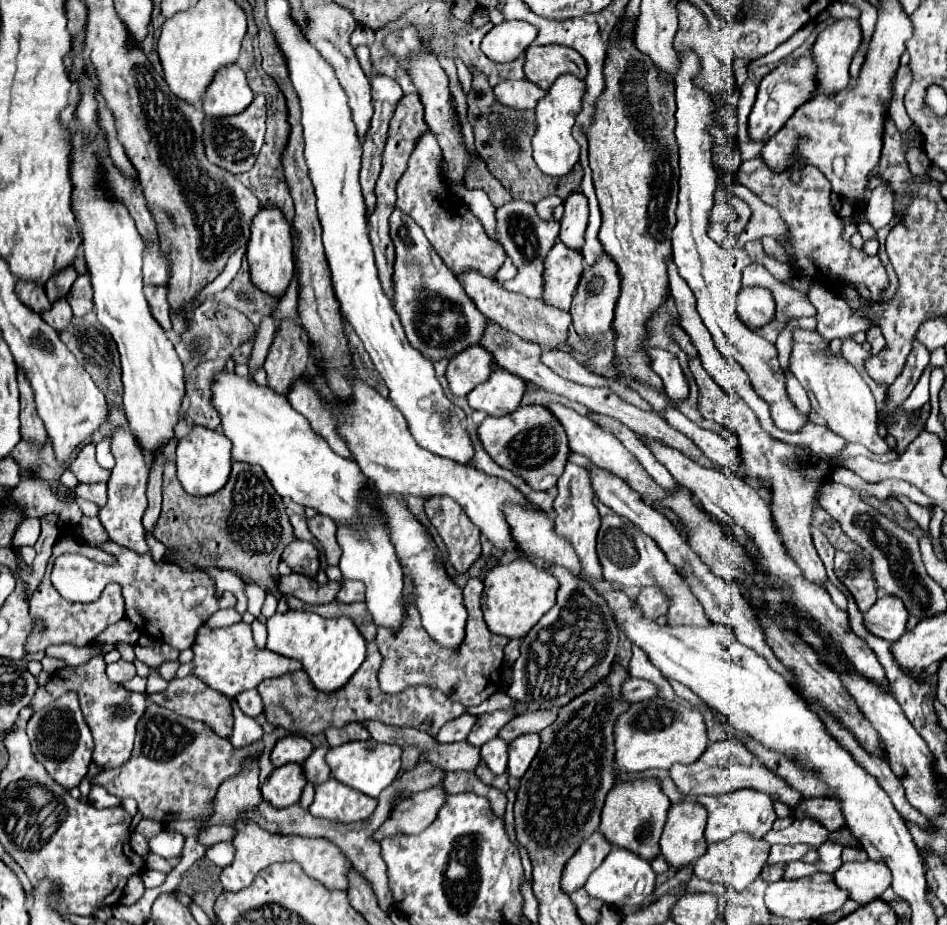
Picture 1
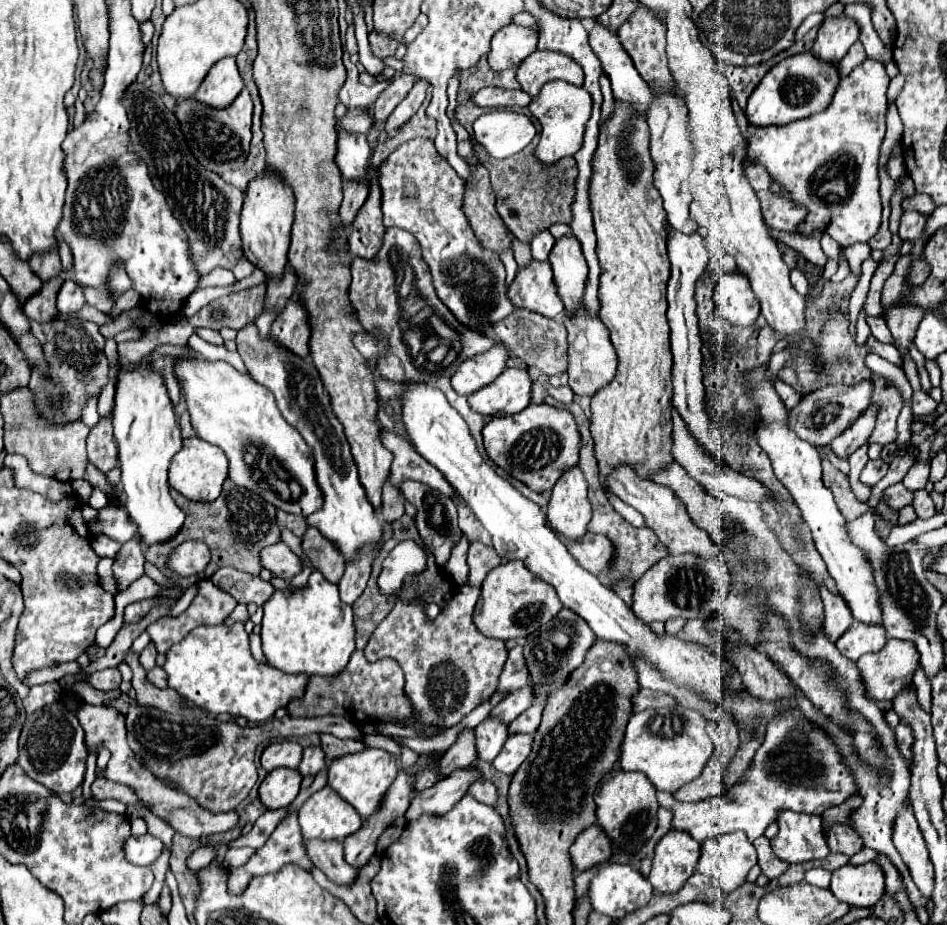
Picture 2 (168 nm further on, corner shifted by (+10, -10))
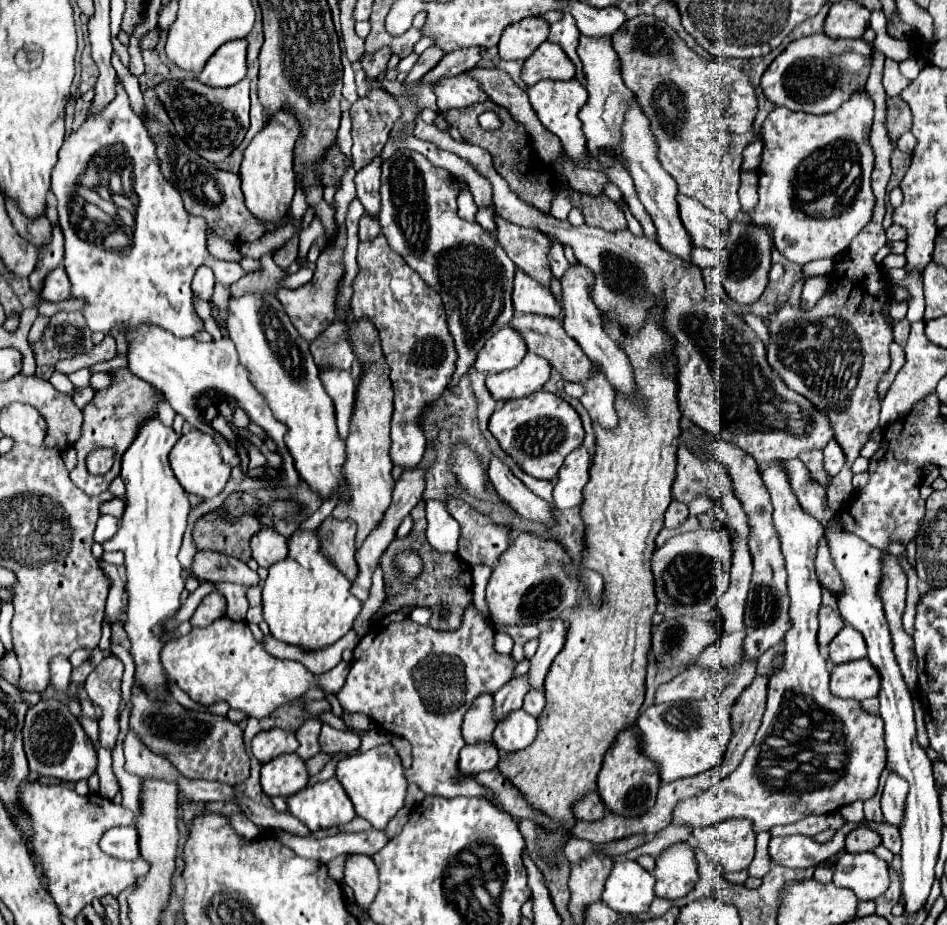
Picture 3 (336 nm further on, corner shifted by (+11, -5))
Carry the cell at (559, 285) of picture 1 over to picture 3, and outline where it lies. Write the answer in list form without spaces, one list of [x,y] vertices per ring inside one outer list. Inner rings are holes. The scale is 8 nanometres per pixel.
[[[515,270],[513,280],[513,308],[519,314],[541,314],[549,318],[559,318],[561,306],[555,296],[543,288],[537,280],[527,276],[523,270]]]

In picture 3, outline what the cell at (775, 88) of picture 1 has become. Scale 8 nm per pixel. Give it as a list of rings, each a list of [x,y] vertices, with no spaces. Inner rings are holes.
[[[823,32],[793,40],[767,68],[761,86],[775,106],[807,114],[827,114],[837,110],[857,88],[865,86],[873,62],[873,46],[863,38],[833,40]]]

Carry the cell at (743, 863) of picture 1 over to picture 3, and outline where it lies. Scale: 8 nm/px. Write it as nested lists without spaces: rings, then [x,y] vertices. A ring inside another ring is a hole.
[[[729,818],[709,828],[695,828],[691,842],[725,872],[745,870],[755,856],[753,824],[745,818]]]

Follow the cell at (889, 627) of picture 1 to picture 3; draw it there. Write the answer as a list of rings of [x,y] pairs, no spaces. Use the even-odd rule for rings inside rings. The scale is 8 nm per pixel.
[[[845,626],[829,644],[829,660],[833,664],[843,664],[851,660],[861,660],[867,656],[867,646],[861,636],[853,626]]]

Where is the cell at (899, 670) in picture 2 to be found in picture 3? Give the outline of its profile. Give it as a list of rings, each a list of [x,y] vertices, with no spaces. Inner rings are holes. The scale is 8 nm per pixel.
[[[867,658],[845,662],[841,666],[831,668],[831,682],[829,688],[839,698],[853,698],[853,700],[865,700],[873,698],[879,692],[879,674],[869,664]]]

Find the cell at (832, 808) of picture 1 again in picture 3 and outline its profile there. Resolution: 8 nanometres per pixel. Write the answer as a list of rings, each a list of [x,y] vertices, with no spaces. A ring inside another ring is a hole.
[[[861,826],[847,836],[845,850],[847,852],[867,852],[867,850],[875,850],[879,844],[881,844],[881,836],[869,826]]]

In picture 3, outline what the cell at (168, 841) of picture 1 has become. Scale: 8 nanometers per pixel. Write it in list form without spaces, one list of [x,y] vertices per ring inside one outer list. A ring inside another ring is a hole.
[[[133,826],[109,828],[99,840],[101,850],[119,860],[137,860],[139,858],[139,838]]]

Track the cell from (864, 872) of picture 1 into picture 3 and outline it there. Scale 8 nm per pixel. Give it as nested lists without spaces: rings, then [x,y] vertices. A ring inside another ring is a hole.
[[[845,852],[835,864],[833,884],[853,890],[859,900],[875,900],[889,888],[887,868],[873,852]]]

